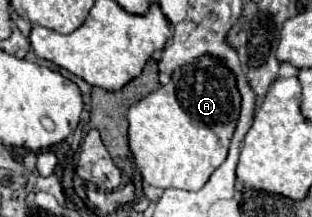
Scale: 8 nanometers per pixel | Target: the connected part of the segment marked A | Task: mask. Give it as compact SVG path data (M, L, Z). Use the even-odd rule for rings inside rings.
M211 57L179 67L167 85L149 93L127 113L129 149L147 185L161 189L201 189L225 161L239 119L239 91L233 73Z

